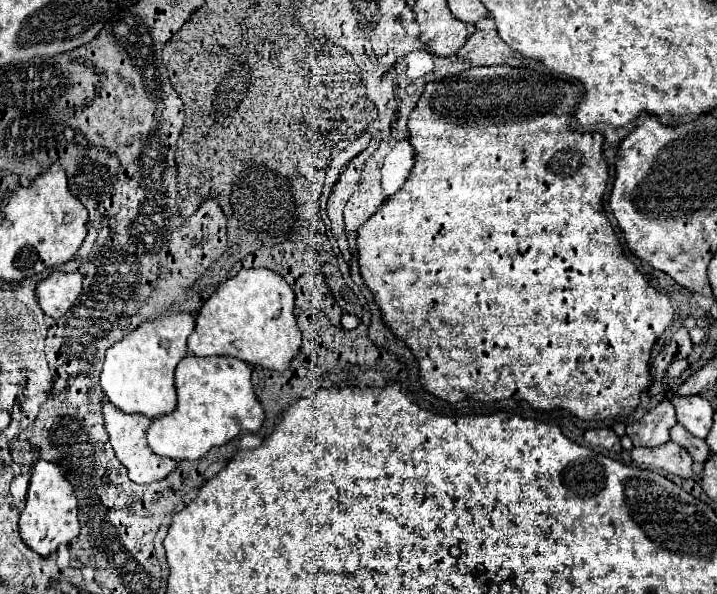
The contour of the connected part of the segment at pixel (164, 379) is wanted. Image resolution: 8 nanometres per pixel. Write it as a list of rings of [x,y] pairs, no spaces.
[[[173,313],[143,323],[123,341],[107,349],[101,371],[101,387],[105,397],[123,413],[139,413],[149,419],[175,411],[175,367],[189,355],[187,337],[193,333],[195,319],[191,313]]]

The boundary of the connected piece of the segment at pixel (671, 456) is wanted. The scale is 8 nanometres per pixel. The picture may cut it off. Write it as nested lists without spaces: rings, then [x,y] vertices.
[[[669,441],[661,447],[653,447],[653,449],[645,449],[645,447],[635,447],[631,451],[631,457],[637,465],[645,467],[645,469],[661,469],[667,473],[673,473],[681,479],[691,479],[693,477],[693,469],[691,469],[691,455],[687,455],[687,449],[683,449],[681,445]]]

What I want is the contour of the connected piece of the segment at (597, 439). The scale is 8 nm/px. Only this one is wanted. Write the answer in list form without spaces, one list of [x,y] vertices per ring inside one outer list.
[[[601,427],[601,429],[591,429],[585,433],[585,441],[593,447],[605,447],[605,449],[613,449],[615,453],[621,453],[621,441],[619,437],[607,429],[607,427]]]

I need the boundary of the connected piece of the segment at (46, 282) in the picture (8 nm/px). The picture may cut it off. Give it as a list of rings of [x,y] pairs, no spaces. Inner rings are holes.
[[[51,273],[35,287],[35,297],[47,317],[61,319],[81,293],[81,273]]]

